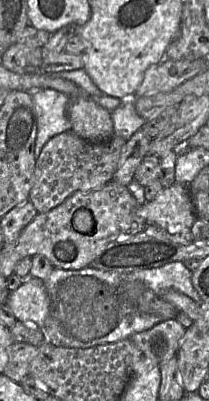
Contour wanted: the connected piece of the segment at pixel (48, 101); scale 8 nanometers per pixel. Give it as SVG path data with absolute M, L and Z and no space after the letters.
M46 88L38 89L32 95L37 114L37 135L35 140L34 155L37 158L43 146L54 136L71 130L67 109L71 98L56 91Z

